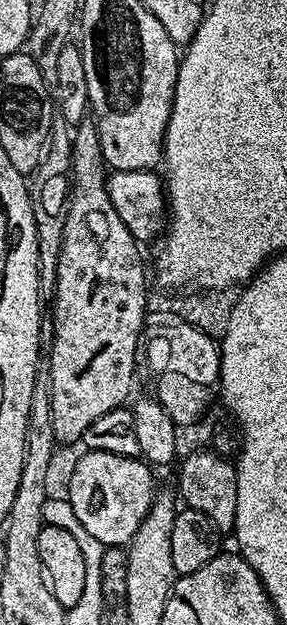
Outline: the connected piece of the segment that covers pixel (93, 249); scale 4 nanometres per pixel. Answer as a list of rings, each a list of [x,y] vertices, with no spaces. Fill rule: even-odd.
[[[85,119],[72,133],[72,188],[58,255],[56,295],[50,301],[54,323],[50,395],[57,442],[79,442],[94,419],[127,402],[124,400],[132,389],[138,341],[149,308],[140,249],[126,223],[118,219],[114,203],[110,203],[96,122]]]

